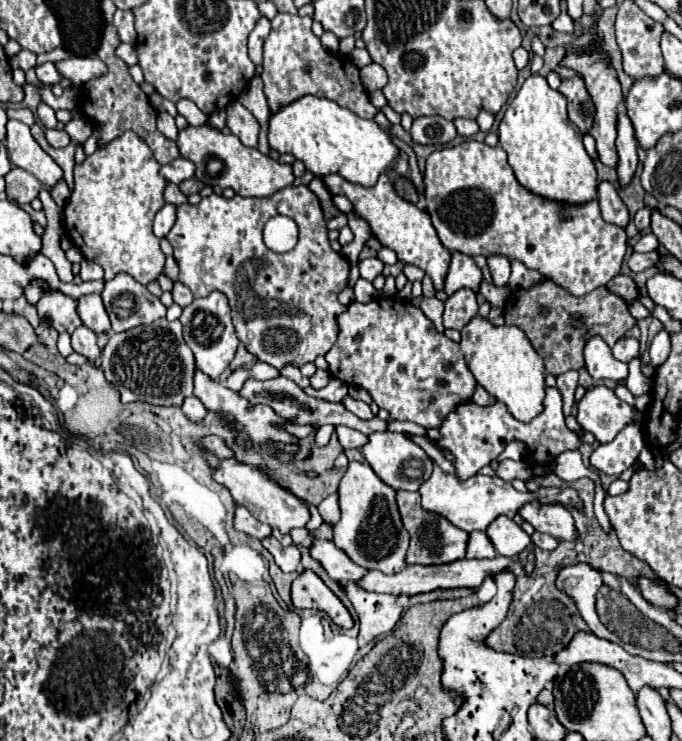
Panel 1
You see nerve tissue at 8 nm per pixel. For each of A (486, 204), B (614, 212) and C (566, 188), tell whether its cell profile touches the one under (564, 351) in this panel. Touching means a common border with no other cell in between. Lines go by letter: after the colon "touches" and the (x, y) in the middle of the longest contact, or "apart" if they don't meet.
A: touches (570, 291)
B: apart
C: apart

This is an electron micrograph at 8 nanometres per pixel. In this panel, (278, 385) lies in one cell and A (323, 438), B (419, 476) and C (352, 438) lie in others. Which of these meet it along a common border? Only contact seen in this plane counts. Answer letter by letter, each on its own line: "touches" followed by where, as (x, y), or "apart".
A: touches (326, 424)
B: touches (377, 431)
C: touches (353, 429)

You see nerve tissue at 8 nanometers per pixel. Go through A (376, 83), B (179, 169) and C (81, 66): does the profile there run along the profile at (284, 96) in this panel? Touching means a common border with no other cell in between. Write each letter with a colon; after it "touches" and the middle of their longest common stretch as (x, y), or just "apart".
A: touches (361, 82)
B: apart
C: apart

